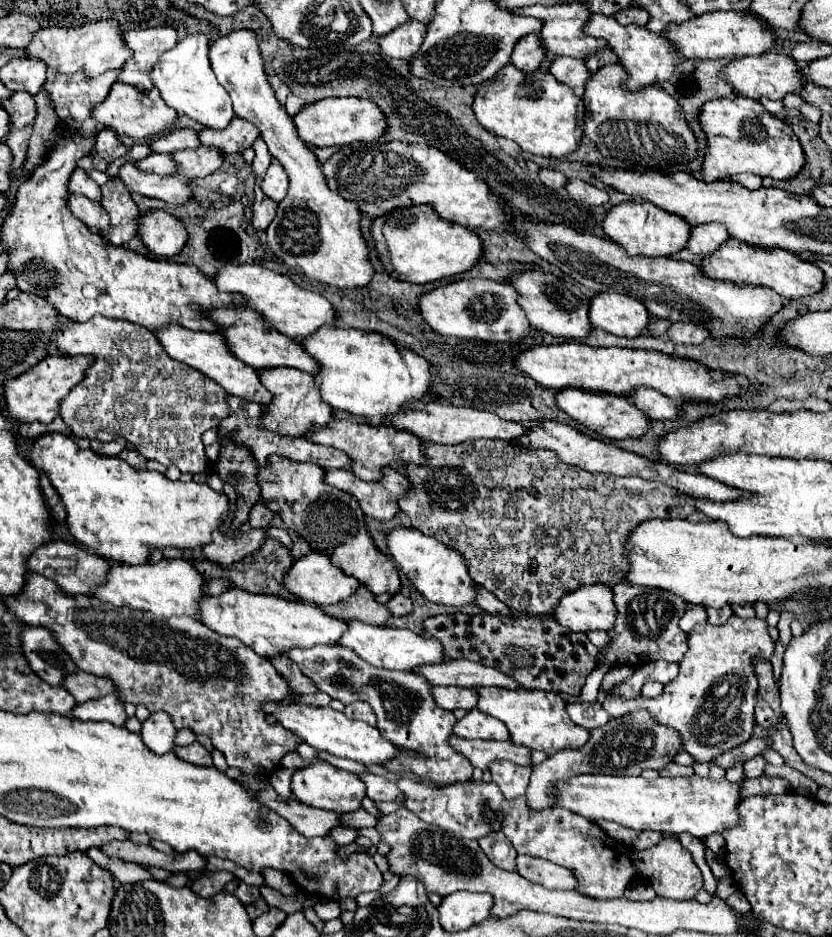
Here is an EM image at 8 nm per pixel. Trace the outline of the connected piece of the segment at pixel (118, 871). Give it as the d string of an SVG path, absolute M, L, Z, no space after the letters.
M88 850L88 856L94 858L94 862L98 866L112 870L112 874L120 882L136 882L136 880L150 880L150 878L154 878L148 868L144 868L140 864L130 864L130 862L122 862L122 860L108 858L108 856L102 854L102 850Z

